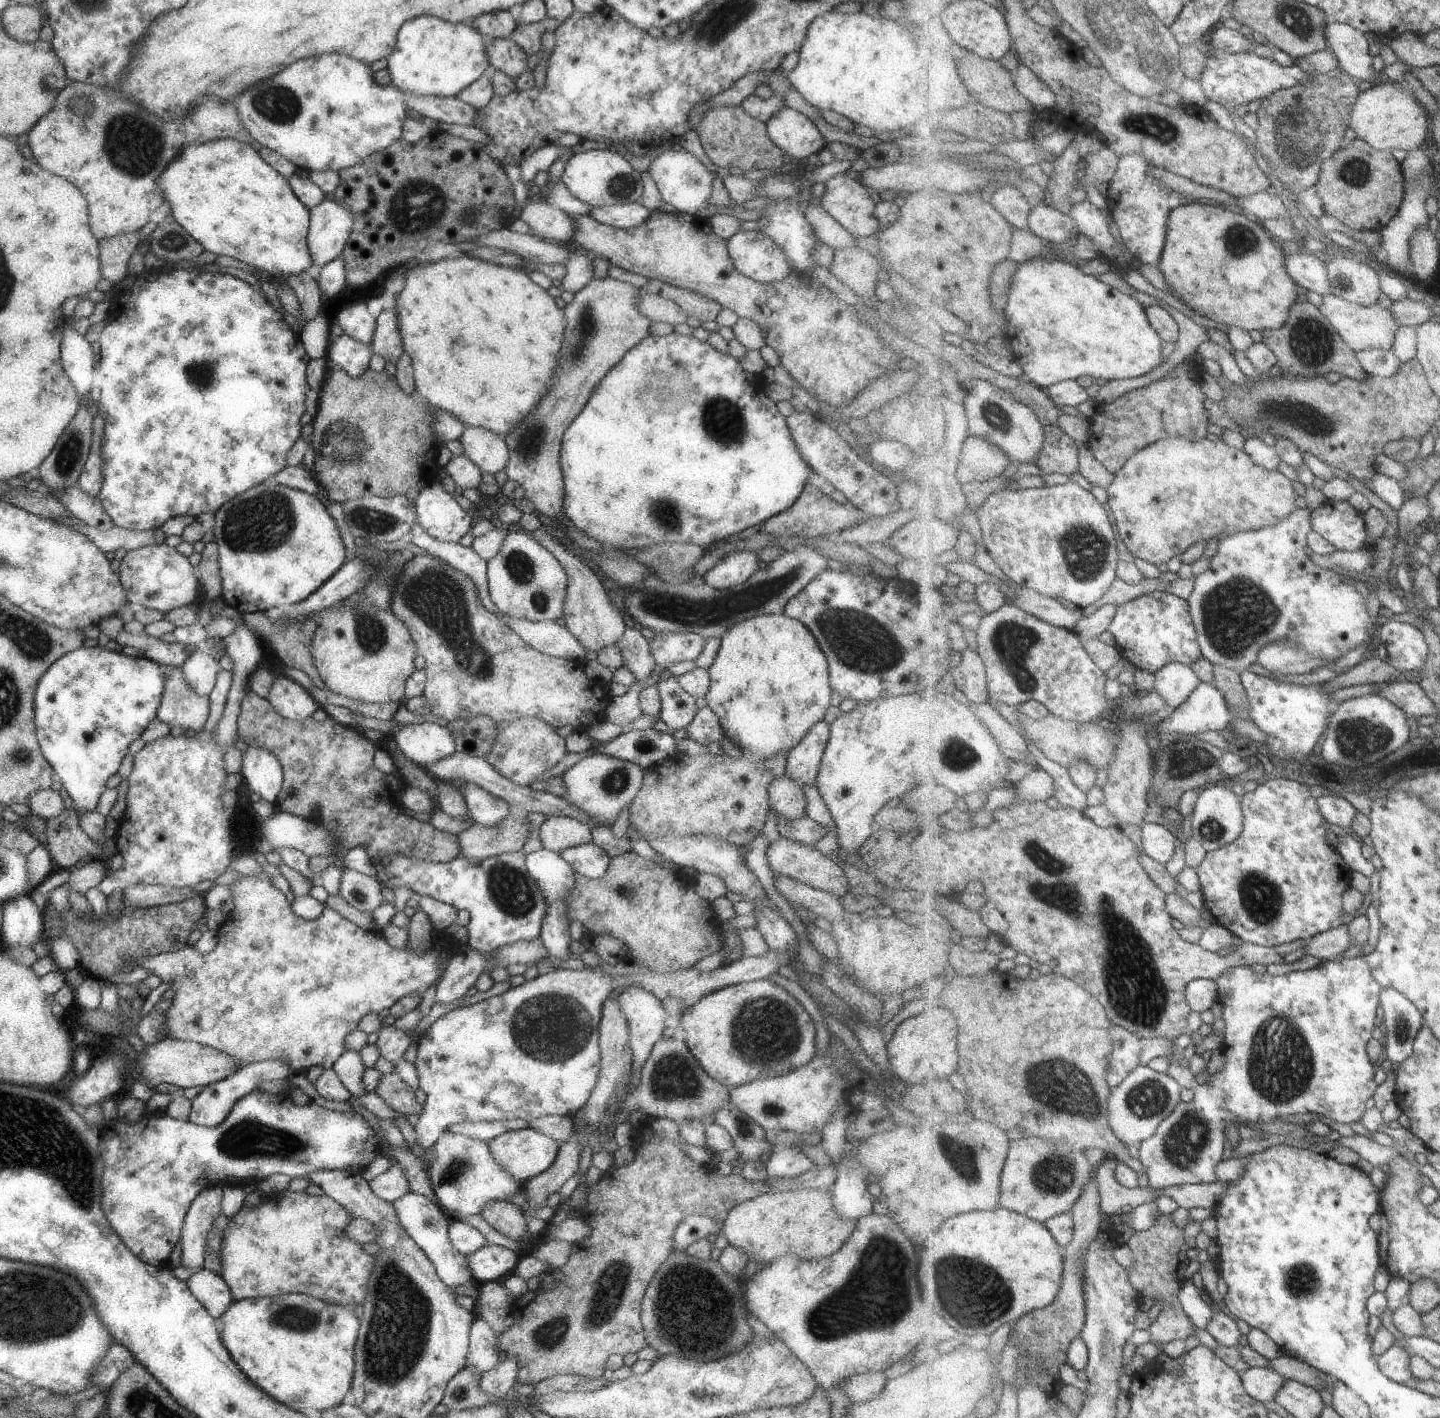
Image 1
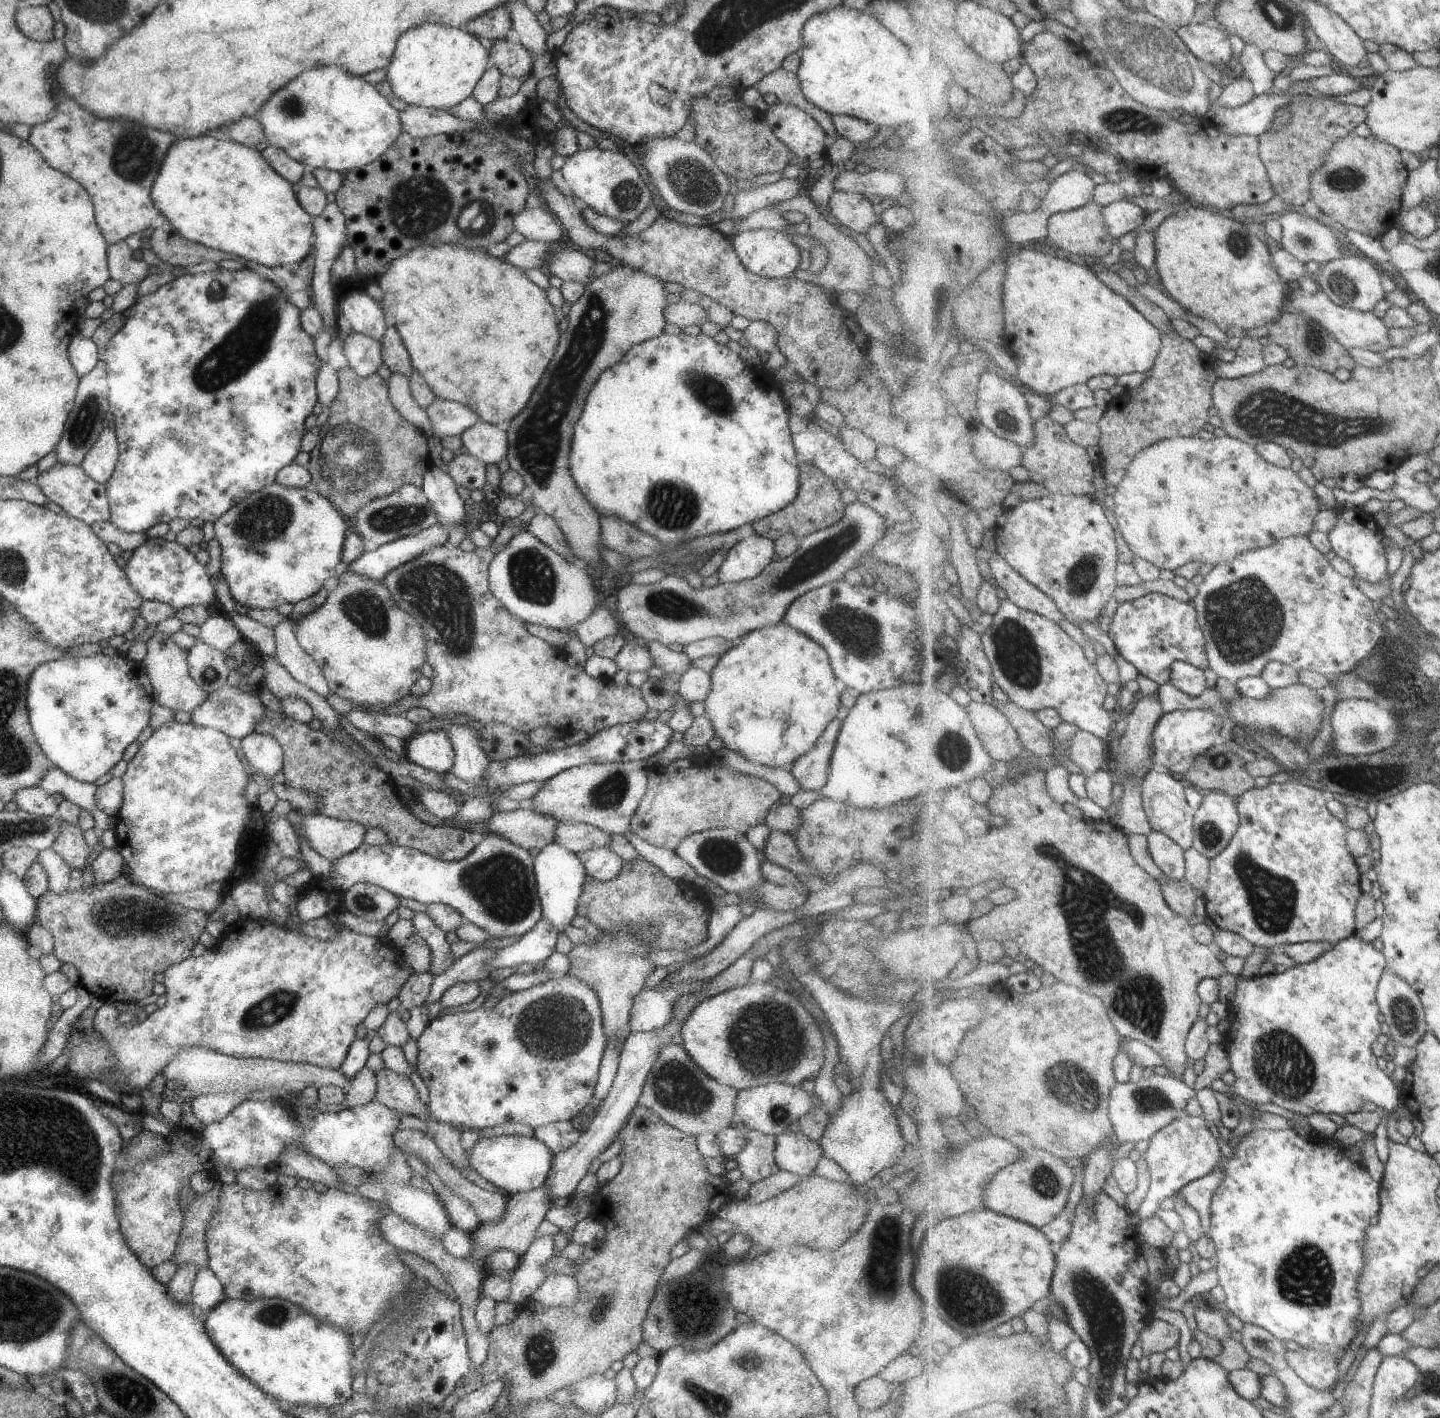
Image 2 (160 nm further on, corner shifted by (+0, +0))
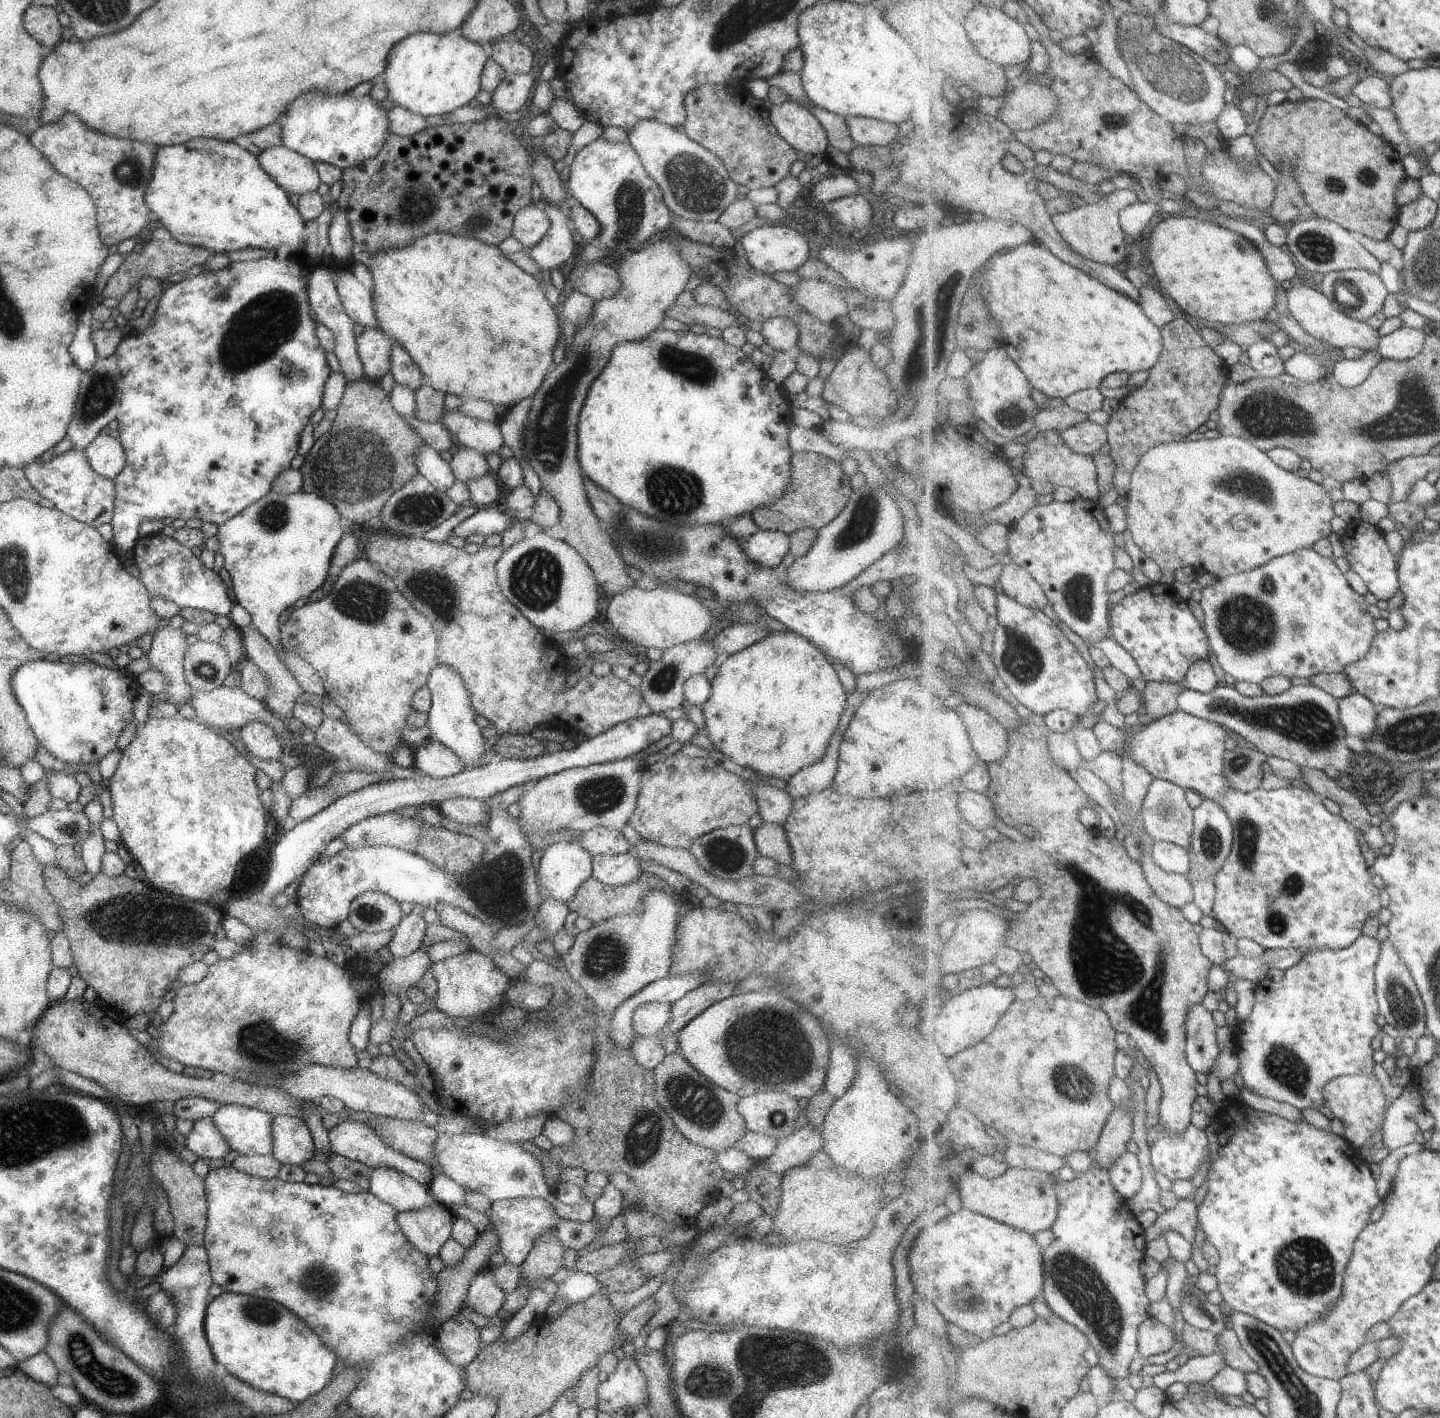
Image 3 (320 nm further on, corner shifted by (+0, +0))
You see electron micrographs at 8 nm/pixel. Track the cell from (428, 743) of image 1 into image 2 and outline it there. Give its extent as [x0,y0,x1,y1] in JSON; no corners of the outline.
[403,731,454,775]

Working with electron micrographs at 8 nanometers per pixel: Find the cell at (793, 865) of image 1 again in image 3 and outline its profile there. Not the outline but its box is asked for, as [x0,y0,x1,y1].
[752,823,791,871]

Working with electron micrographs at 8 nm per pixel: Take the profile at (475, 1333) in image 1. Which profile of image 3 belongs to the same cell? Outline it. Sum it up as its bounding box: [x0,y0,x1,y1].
[465,1266,505,1317]

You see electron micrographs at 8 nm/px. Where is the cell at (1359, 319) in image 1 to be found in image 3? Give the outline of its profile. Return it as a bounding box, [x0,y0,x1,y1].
[1285,284,1381,351]

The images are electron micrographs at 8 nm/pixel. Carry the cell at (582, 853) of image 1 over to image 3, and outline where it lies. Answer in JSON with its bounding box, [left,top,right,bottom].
[592,851,644,887]

